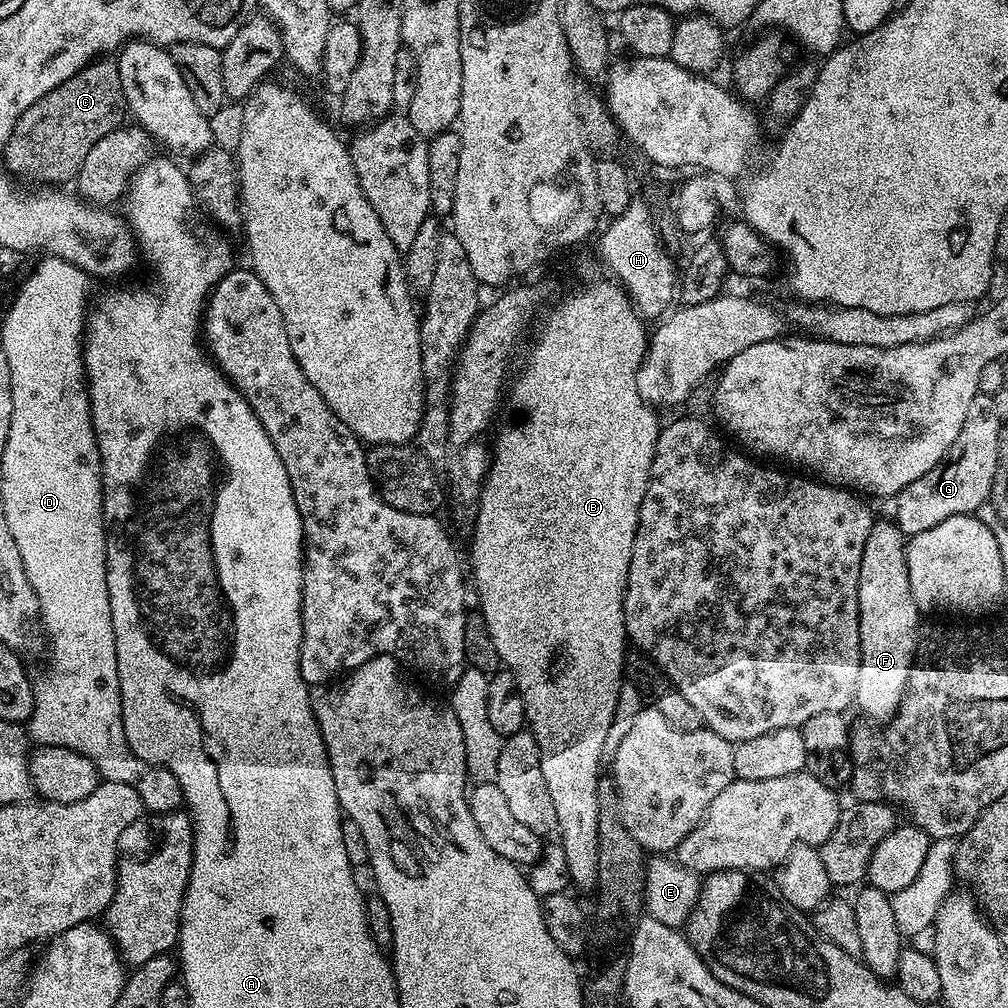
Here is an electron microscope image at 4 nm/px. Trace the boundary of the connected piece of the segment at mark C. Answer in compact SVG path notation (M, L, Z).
M97 58L88 64L74 78L62 82L58 88L50 90L34 106L30 106L16 119L14 134L2 149L3 167L17 181L28 186L64 186L80 173L82 162L86 162L86 154L90 154L94 142L98 138L106 138L114 129L121 127L129 115L128 103L122 94L122 78L112 58Z

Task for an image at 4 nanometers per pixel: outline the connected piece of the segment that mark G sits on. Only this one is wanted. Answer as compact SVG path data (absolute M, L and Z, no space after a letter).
M977 394L974 402L970 402L970 410L966 410L966 422L962 422L962 430L958 438L954 439L944 457L934 467L917 481L910 482L902 491L895 496L898 502L897 516L894 519L900 531L905 537L911 538L922 534L922 530L930 530L946 518L966 516L979 513L980 507L989 503L994 486L994 474L998 470L998 450L1000 449L1000 430L1002 422L998 418L998 409L994 407L992 396Z

